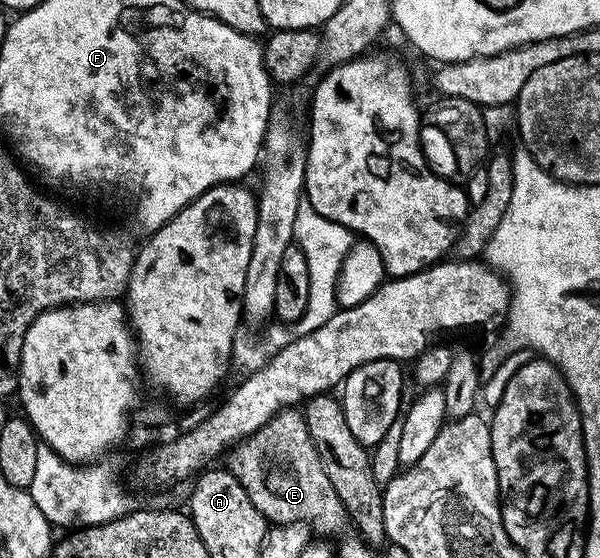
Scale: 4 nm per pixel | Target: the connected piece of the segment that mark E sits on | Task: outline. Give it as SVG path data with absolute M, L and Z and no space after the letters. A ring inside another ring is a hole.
M288 409L278 411L276 415L257 433L253 433L247 439L235 444L226 452L226 470L241 481L245 493L249 493L249 501L257 505L268 524L286 525L289 523L305 523L316 536L331 537L329 535L343 535L352 526L351 516L348 515L341 497L337 497L337 489L329 481L325 473L325 465L321 465L321 457L317 457L317 449L313 445L313 437L309 437L307 422L303 411L299 409Z

